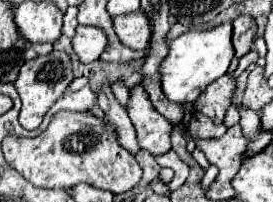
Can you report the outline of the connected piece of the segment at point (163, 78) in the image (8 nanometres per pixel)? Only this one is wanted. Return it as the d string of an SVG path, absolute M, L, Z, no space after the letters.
M222 23L208 31L186 31L170 43L168 55L160 65L160 87L164 95L174 103L194 103L206 85L226 75L232 57L234 47L230 23Z

